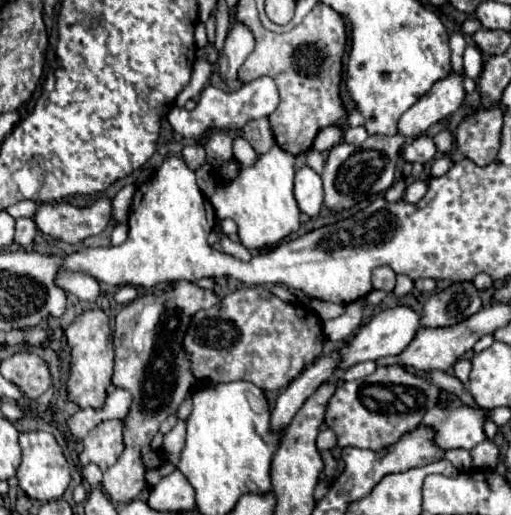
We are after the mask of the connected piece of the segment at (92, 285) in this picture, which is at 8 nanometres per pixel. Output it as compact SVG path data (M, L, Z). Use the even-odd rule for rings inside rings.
M61 272L57 276L57 286L75 294L79 300L87 300L87 302L93 302L101 292L99 282L95 278L85 274L75 274L75 272Z

